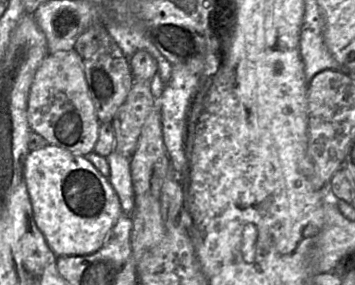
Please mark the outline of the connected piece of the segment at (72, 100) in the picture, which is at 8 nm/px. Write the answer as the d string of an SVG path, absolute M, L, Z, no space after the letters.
M75 49L48 54L43 59L30 87L27 119L31 130L41 135L50 145L82 156L93 152L99 136L100 122L90 97L82 59Z

